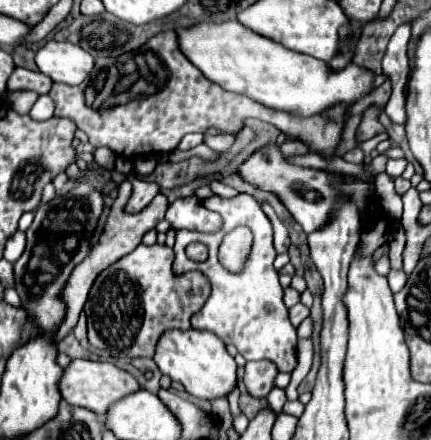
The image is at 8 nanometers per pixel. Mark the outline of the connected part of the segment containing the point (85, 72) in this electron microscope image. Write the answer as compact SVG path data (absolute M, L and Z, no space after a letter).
M49 40L35 56L41 72L45 72L53 82L63 82L69 86L81 84L95 68L95 58L77 44Z

